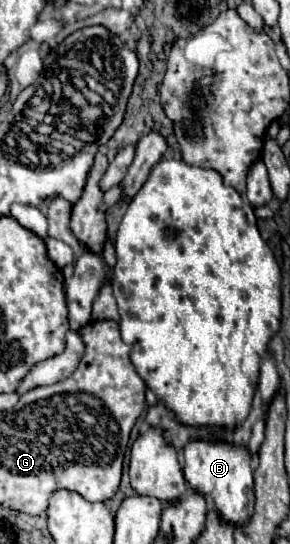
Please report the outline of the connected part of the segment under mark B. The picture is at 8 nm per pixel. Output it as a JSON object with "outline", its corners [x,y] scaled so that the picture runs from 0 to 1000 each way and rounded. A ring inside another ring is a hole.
{"outline":[[[659,813],[638,820],[638,882],[652,897],[728,923],[728,934],[755,952],[803,967],[859,963],[872,949],[872,864],[852,824],[797,820],[776,813]]]}

